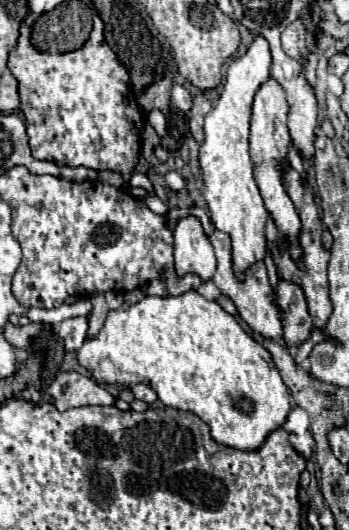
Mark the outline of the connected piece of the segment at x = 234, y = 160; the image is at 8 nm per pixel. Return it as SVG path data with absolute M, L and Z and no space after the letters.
M254 35L248 51L242 57L234 59L226 71L224 91L216 107L206 115L204 143L200 147L204 197L216 229L228 233L232 239L232 261L238 279L242 279L244 269L248 269L254 261L262 261L266 255L264 227L268 211L254 181L248 149L248 129L250 129L252 99L258 87L270 79L270 63L272 57L268 41L262 35Z

